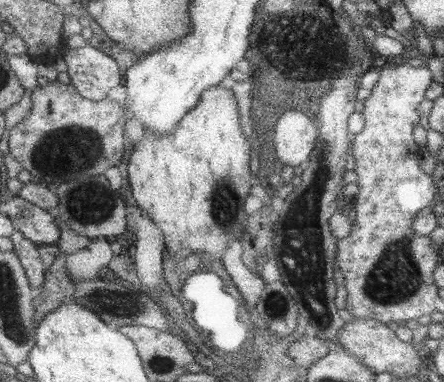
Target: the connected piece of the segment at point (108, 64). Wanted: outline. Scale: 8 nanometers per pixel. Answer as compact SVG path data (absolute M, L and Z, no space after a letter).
M91 45L68 51L64 56L72 85L81 96L93 101L107 98L109 91L121 86L119 63Z

